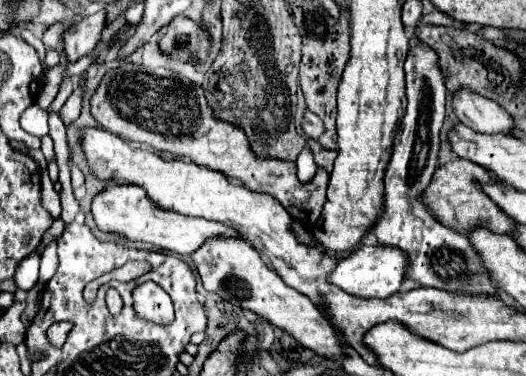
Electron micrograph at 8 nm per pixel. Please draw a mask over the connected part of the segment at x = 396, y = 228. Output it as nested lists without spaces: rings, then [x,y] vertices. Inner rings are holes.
[[[417,43],[407,55],[405,75],[407,75],[407,111],[405,111],[405,117],[401,119],[399,131],[395,135],[391,161],[385,169],[385,177],[383,177],[383,185],[385,185],[383,211],[369,233],[375,235],[379,245],[383,245],[383,247],[393,245],[393,247],[399,247],[401,251],[407,253],[409,265],[405,271],[405,279],[415,281],[419,287],[435,287],[435,289],[443,289],[443,291],[451,291],[451,293],[495,297],[497,287],[491,281],[491,275],[489,275],[487,267],[483,265],[479,253],[471,245],[471,241],[465,235],[451,233],[451,229],[447,229],[445,225],[439,225],[435,221],[435,217],[431,217],[431,213],[427,213],[427,209],[423,209],[423,205],[419,205],[419,193],[423,193],[423,189],[427,187],[427,181],[431,181],[431,173],[435,173],[435,169],[439,165],[439,161],[437,161],[439,147],[441,147],[439,135],[441,135],[441,125],[443,125],[443,117],[445,117],[447,89],[445,89],[445,81],[443,81],[443,73],[439,69],[439,63],[435,61],[435,53],[431,53],[431,49],[423,49],[423,45]]]

